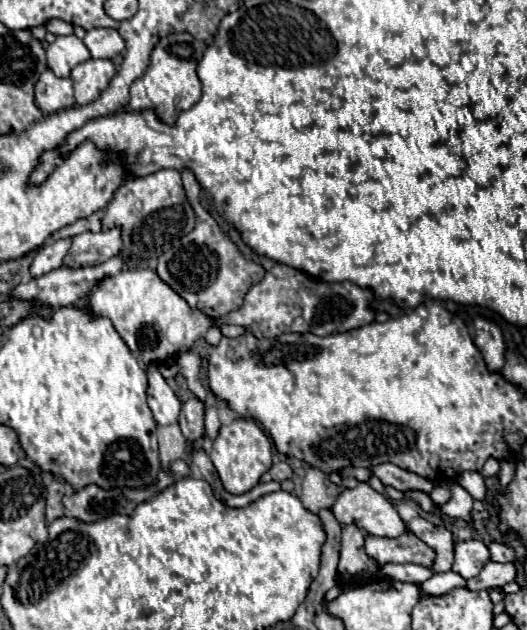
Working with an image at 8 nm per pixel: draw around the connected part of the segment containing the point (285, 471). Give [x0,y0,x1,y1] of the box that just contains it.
[262,463,292,481]

